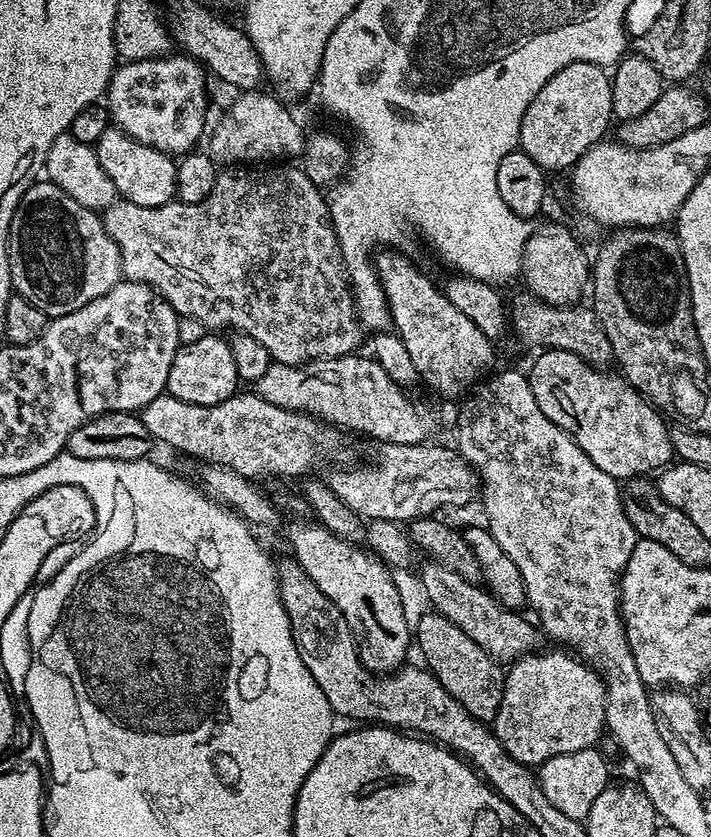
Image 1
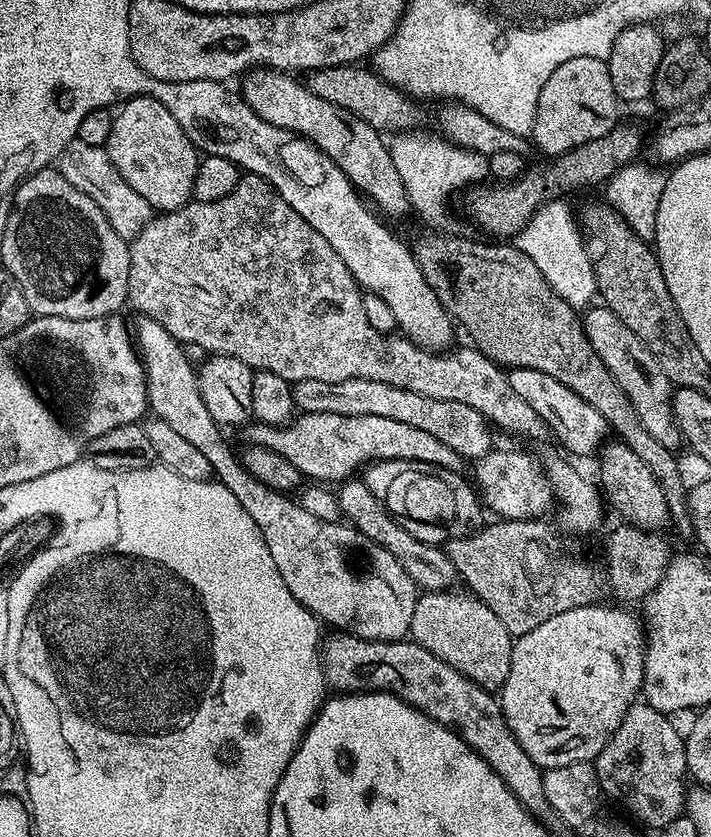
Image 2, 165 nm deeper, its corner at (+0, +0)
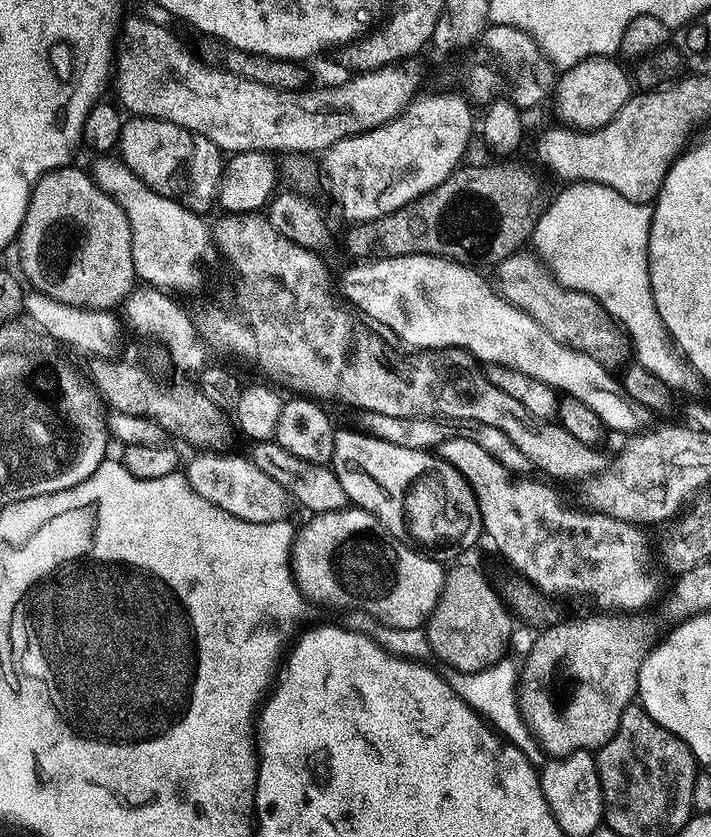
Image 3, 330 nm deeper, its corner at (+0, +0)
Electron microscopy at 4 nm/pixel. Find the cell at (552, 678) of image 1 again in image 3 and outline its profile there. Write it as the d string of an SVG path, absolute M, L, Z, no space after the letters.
M596 614L600 616L580 616L577 620L564 620L561 624L553 623L553 628L545 627L540 637L532 644L532 649L528 652L528 657L524 660L524 668L519 669L518 697L520 712L529 730L535 736L537 742L544 749L549 757L559 758L568 756L572 752L586 752L589 750L599 750L610 737L618 730L620 716L637 699L636 683L638 674L643 662L632 660L632 620L624 620L620 614Z

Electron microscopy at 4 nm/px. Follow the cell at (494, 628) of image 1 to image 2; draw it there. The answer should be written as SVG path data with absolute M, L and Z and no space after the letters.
M349 478L339 485L340 492L335 493L336 501L340 504L340 510L343 517L351 527L357 528L366 538L370 538L374 543L381 544L386 550L390 550L390 554L394 554L400 562L410 578L415 582L417 589L420 590L448 590L453 587L452 580L457 579L456 567L448 561L448 553L443 547L427 544L421 540L416 540L414 534L410 534L407 528L403 528L400 521L395 516L389 514L382 501L376 497L370 490L370 486L366 486L363 478Z

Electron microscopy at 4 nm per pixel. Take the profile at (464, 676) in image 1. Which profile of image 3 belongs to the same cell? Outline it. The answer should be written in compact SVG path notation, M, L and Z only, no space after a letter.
M456 564L447 569L442 594L428 615L426 631L431 655L449 664L451 671L478 672L492 668L505 659L508 643L512 640L512 620L509 609L500 601L492 584L476 568Z

